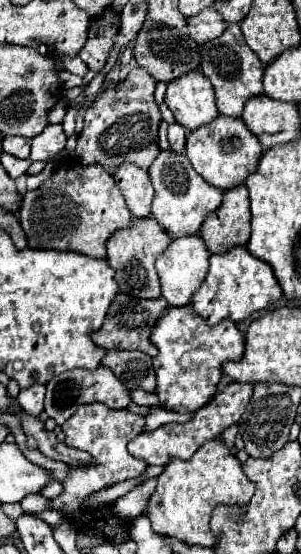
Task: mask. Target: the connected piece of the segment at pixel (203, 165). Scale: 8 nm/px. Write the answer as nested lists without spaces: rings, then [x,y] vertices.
[[[219,114],[211,124],[205,124],[203,128],[195,128],[195,132],[189,132],[185,154],[191,160],[193,168],[215,188],[229,190],[231,186],[243,184],[247,174],[251,174],[263,154],[263,148],[255,134],[245,126],[245,122],[239,118],[223,116]]]

